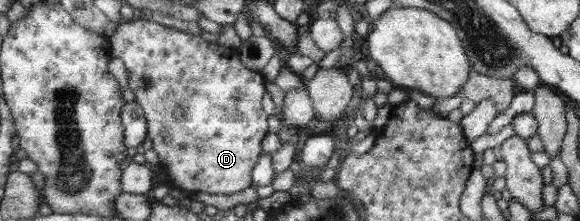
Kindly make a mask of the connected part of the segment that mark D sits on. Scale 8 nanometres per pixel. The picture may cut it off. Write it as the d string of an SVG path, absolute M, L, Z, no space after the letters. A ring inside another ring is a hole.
M135 17L128 23L121 23L108 39L111 45L111 56L121 58L126 66L128 86L131 88L133 94L135 94L136 103L143 109L144 117L147 121L148 136L151 139L153 150L155 150L159 157L158 165L173 180L173 187L192 196L200 192L215 195L231 195L251 187L252 170L255 164L257 164L258 158L263 153L262 140L268 133L268 115L263 111L263 107L261 107L261 98L263 98L263 93L266 91L266 81L260 71L251 70L243 66L239 58L238 47L227 48L226 46L221 46L218 42L207 41L201 35L189 34L188 32L163 26L157 22L148 21L140 17Z

